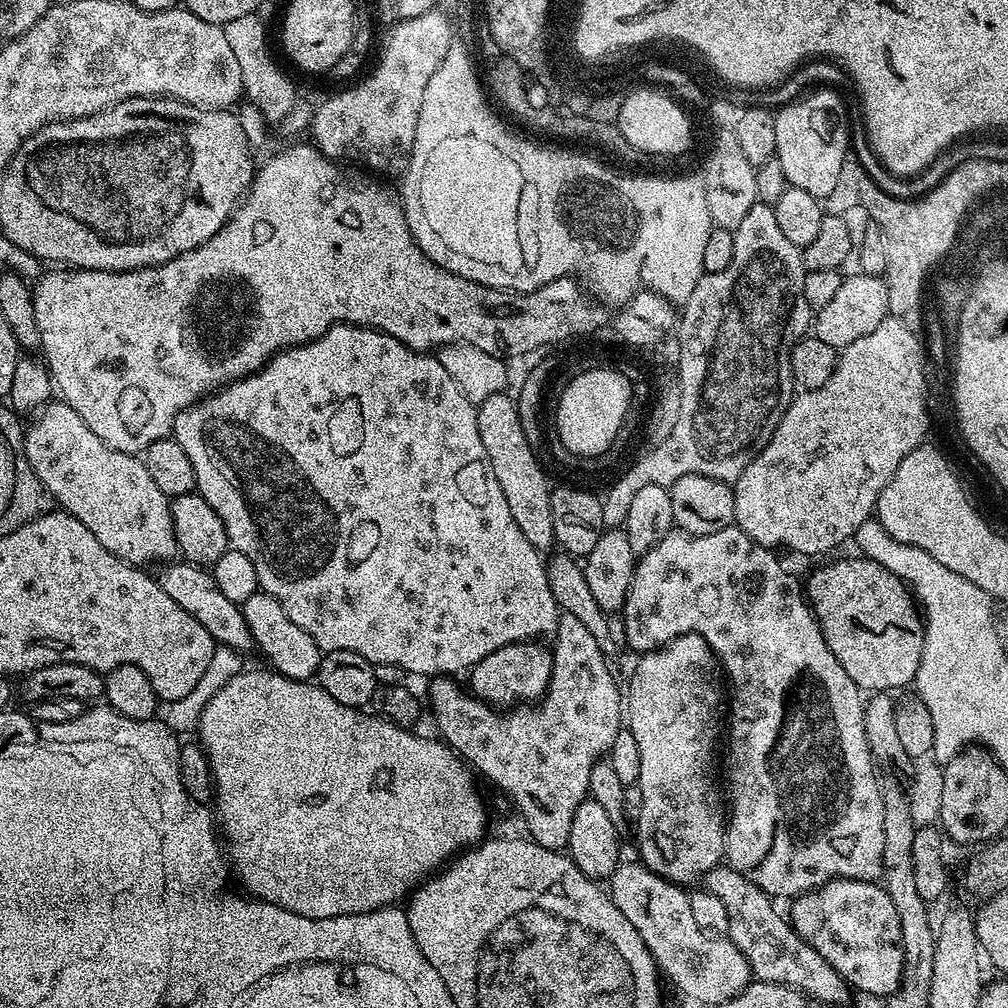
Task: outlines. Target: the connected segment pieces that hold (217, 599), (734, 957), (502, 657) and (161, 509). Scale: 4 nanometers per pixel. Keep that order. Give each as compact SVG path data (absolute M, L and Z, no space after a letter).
M187 562L176 563L165 563L159 569L161 572L158 573L158 579L162 590L166 590L166 594L170 594L170 598L174 598L174 602L178 602L178 606L182 606L182 610L186 610L186 614L198 618L198 622L202 622L202 626L206 626L206 630L212 635L212 639L216 641L217 645L232 647L241 654L248 654L248 651L251 653L254 645L250 626L246 626L243 607L230 602L230 598L222 595L222 590L218 590L211 571L207 567Z
M622 862L614 870L614 874L607 881L606 888L612 900L626 914L630 926L638 930L642 942L650 950L650 954L656 960L656 967L668 980L685 996L688 1000L693 1000L696 1004L712 1004L719 1006L730 998L734 998L753 979L752 967L746 962L742 950L734 946L734 942L728 939L727 935L711 936L708 932L700 929L700 924L696 921L696 912L692 909L692 900L687 896L685 889L679 884L672 884L668 880L663 880L658 874L654 874L643 862L628 864Z
M523 640L502 646L494 650L494 654L486 654L486 658L475 664L467 677L467 687L472 695L493 706L520 706L525 702L539 701L548 689L552 673L552 648L544 644L547 643Z
M49 402L39 409L37 416L40 417L32 425L27 425L24 433L24 453L34 474L42 482L45 493L63 511L78 518L78 522L82 522L82 526L86 526L110 554L122 558L126 563L148 566L144 564L159 565L161 562L171 561L178 549L174 538L170 497L158 490L143 459L139 455L119 452L106 446L106 442L102 442L102 438L98 438L98 434L94 434L94 430L90 430L90 426L82 422L82 418L78 418L69 404Z

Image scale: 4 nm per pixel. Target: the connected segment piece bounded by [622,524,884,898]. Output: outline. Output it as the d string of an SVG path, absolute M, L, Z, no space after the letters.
M736 525L728 526L718 532L708 535L691 537L683 532L671 532L664 536L661 542L653 544L643 555L637 559L636 569L632 575L630 582L630 590L626 596L626 602L622 609L622 617L624 616L624 636L628 639L630 647L636 651L636 654L645 652L653 652L655 648L661 648L662 645L668 644L674 638L685 636L691 632L696 632L702 638L706 638L708 645L716 651L716 656L720 659L723 671L726 673L727 679L730 681L730 732L732 728L732 741L728 744L728 780L726 776L726 788L732 791L732 800L730 796L730 819L726 824L726 839L724 841L724 851L726 853L727 863L734 870L738 870L748 880L752 880L763 892L768 893L773 898L779 896L788 896L787 898L795 898L801 892L813 892L815 888L820 888L828 880L871 880L879 881L882 876L884 866L884 831L882 830L882 818L884 817L884 793L882 791L881 781L876 781L876 768L874 757L867 747L860 746L856 752L856 736L857 740L864 735L864 706L865 697L862 695L862 689L856 685L854 678L850 678L850 674L846 674L846 670L842 670L842 666L838 662L838 658L834 658L834 654L830 650L830 646L826 646L826 638L820 629L820 623L816 620L815 613L808 604L807 599L797 580L782 566L781 562L775 557L777 556L771 549L762 547L760 543L754 542L749 535L737 528Z

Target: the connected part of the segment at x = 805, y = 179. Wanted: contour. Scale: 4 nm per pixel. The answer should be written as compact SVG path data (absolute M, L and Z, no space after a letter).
M812 90L776 112L774 159L782 162L782 171L791 187L814 194L818 201L834 194L843 160L850 155L848 113L845 111L845 97L840 95L836 90Z

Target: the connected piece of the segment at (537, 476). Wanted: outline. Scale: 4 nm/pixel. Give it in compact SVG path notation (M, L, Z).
M498 390L479 401L476 417L478 435L482 437L482 446L486 446L486 458L490 458L494 478L498 478L498 486L502 486L502 495L506 498L506 506L510 506L510 515L514 517L514 522L518 522L518 530L522 530L522 534L526 534L526 542L530 542L538 550L553 547L556 544L556 535L554 514L550 514L552 488L548 484L543 466L540 465L538 452L526 440L517 401L512 396L503 396L503 391Z

